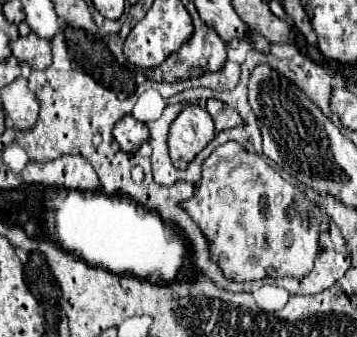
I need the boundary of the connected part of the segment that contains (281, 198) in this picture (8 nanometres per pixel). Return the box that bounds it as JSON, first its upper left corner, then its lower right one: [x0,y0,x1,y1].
[181,141,319,281]

